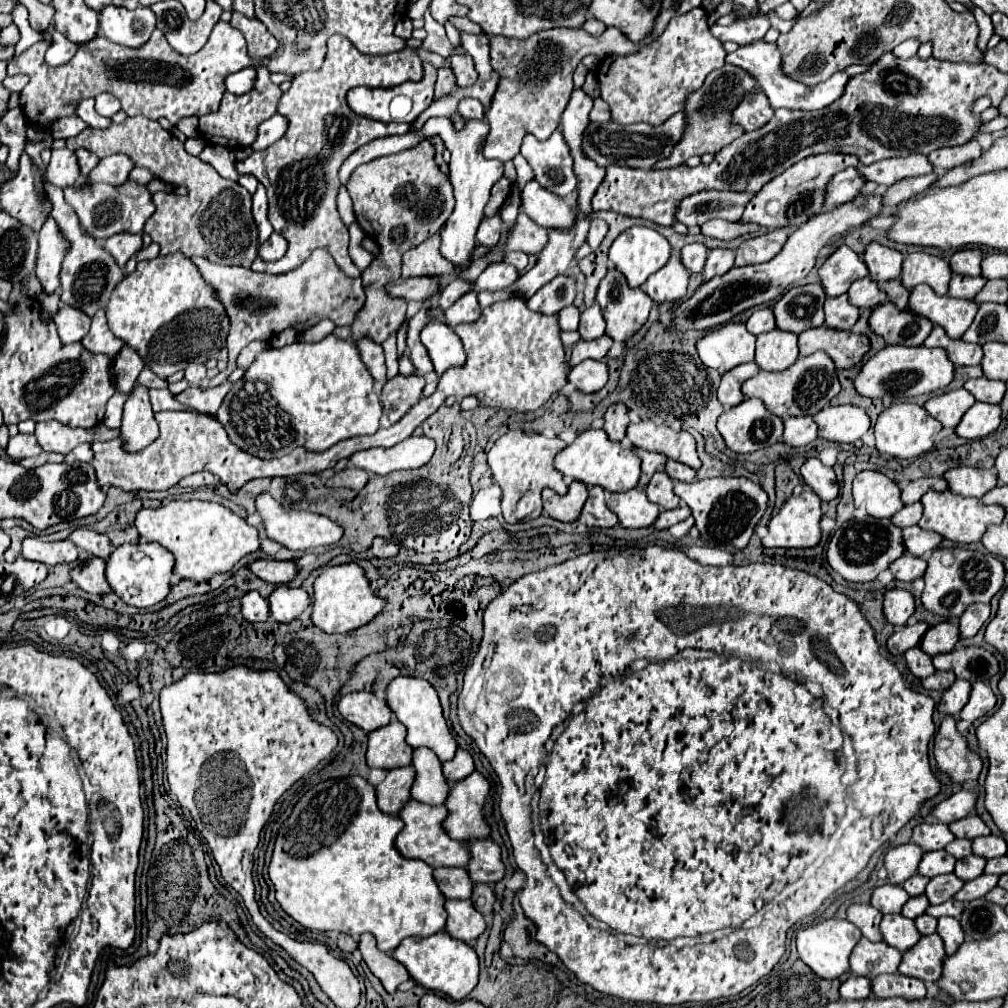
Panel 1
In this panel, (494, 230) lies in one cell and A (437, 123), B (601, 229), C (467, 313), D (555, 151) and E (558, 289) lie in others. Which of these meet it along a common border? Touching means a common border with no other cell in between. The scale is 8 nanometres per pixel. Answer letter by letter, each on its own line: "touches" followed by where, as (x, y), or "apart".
A: touches (477, 229)
B: apart
C: apart
D: apart
E: apart

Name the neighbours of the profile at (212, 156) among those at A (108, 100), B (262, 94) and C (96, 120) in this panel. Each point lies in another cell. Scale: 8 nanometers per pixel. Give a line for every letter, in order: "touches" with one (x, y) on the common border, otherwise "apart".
A: apart
B: touches (220, 144)
C: apart

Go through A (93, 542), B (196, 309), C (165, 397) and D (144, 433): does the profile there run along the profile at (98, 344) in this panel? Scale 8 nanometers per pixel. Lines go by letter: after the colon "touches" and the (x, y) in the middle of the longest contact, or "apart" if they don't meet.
A: apart
B: touches (110, 330)
C: apart
D: apart

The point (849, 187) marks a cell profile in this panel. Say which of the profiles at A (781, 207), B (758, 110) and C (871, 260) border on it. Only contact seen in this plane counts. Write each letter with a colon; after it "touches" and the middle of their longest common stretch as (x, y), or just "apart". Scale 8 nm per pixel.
A: touches (831, 178)
B: apart
C: apart

